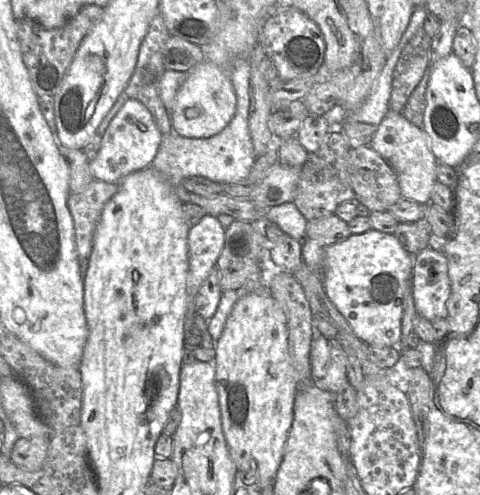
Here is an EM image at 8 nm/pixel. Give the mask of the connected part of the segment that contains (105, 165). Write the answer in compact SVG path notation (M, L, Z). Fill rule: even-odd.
M127 99L106 129L98 155L89 161L93 179L118 183L125 176L147 168L153 163L161 141L162 134L149 110L138 100Z

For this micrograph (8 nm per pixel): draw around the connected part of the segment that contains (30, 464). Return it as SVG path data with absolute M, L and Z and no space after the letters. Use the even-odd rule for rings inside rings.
M19 437L12 449L12 462L26 471L41 469L47 456L50 440L44 437Z

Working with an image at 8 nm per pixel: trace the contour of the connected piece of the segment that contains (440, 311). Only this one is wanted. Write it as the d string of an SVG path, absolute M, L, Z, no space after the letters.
M427 247L413 256L411 293L418 315L429 321L447 318L451 290L444 253Z

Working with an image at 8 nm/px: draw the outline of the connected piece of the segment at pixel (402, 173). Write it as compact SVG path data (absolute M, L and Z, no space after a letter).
M389 109L372 137L369 146L382 156L396 173L402 198L419 204L430 204L431 192L437 182L437 159L430 149L424 130L409 122L402 112Z

